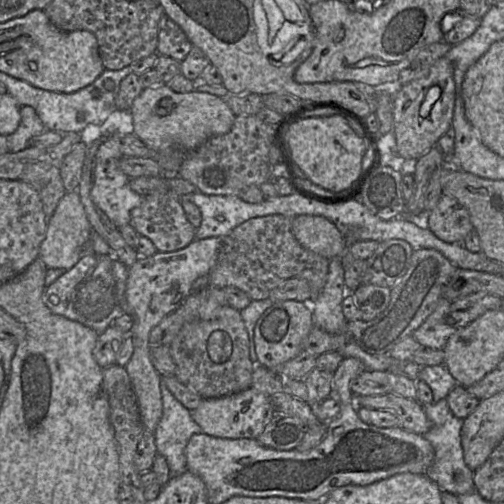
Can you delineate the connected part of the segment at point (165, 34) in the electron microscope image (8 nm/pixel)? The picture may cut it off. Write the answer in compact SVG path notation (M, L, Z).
M163 15L159 24L158 55L168 56L182 61L193 47L183 30L167 15Z

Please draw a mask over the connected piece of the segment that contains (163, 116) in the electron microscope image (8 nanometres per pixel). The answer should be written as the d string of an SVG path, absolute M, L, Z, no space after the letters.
M167 84L144 88L134 99L130 111L133 133L156 152L169 148L195 150L209 138L229 132L236 117L221 97L197 91L177 93Z

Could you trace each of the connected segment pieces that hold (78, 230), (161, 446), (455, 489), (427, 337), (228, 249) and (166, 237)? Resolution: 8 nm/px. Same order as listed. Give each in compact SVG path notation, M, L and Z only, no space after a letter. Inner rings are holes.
M66 192L48 220L46 237L41 243L38 258L48 269L60 268L65 271L72 269L83 256L83 248L91 231L92 227L78 192Z
M164 379L160 382L162 416L154 431L157 454L162 455L169 466L170 478L187 470L185 447L194 434L201 433L191 411L185 408L168 390Z
M446 399L423 406L423 409L432 425L423 437L430 442L435 451L434 462L427 470L426 475L437 483L441 492L466 494L474 491L474 472L464 462L463 448L461 445L461 428L464 420L454 416ZM457 473L463 475L462 482L455 481L454 476Z
M441 298L432 314L413 332L414 340L424 347L443 350L449 337L457 330L447 324L450 305L451 302Z
M272 214L245 221L223 237L216 262L209 272L209 283L217 288L236 287L252 301L268 299L270 292L283 281L302 278L307 281L312 300L323 289L330 260L302 247L291 231L293 217Z
M175 191L143 196L139 207L132 209L130 224L139 235L150 239L158 252L173 252L188 246L195 238L196 228L189 222Z

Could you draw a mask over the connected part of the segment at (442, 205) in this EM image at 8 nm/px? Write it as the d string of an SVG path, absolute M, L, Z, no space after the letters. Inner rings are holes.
M442 195L437 205L427 213L429 230L447 243L462 244L473 225L466 208L451 196Z

